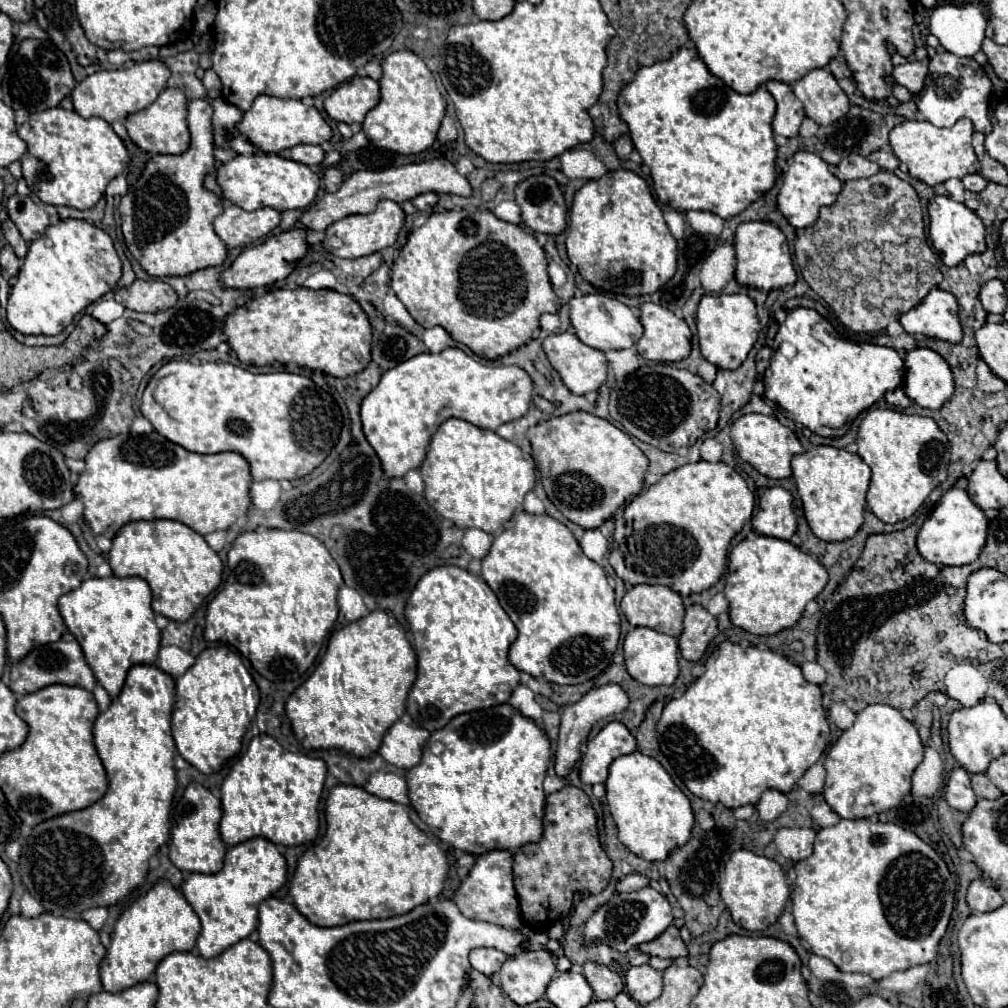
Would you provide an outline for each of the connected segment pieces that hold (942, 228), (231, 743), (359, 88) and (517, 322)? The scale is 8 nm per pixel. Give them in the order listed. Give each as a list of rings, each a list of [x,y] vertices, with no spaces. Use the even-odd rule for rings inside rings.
[[[934,196],[930,200],[930,204],[928,204],[928,216],[930,216],[930,240],[932,240],[932,246],[940,254],[940,258],[942,258],[942,262],[946,266],[958,266],[966,256],[982,254],[986,250],[984,224],[964,204],[954,202],[948,196]]]
[[[228,646],[202,650],[186,674],[176,678],[176,702],[172,710],[172,736],[180,756],[202,774],[218,772],[242,746],[242,736],[250,726],[260,702],[258,686]]]
[[[354,76],[340,84],[326,100],[324,108],[336,122],[362,124],[366,112],[370,112],[380,100],[380,84],[368,76]]]
[[[450,210],[446,214],[434,212],[424,224],[412,230],[406,246],[392,264],[390,276],[398,300],[422,328],[440,326],[476,356],[498,360],[532,338],[534,330],[538,330],[538,318],[544,312],[556,314],[560,310],[560,298],[552,294],[546,266],[544,250],[526,228],[498,220],[490,210]]]

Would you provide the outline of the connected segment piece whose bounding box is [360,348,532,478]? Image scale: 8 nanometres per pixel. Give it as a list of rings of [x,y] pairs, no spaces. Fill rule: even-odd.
[[[446,348],[438,354],[430,354],[430,352],[418,354],[406,362],[398,364],[398,368],[384,372],[380,378],[380,384],[362,400],[360,418],[362,418],[364,436],[376,452],[382,472],[388,478],[402,478],[402,476],[406,476],[408,470],[420,468],[432,434],[448,418],[460,418],[478,428],[496,430],[498,426],[502,426],[506,422],[522,418],[528,410],[530,398],[532,398],[532,380],[522,368],[482,364],[482,362],[476,362],[474,358],[470,358],[460,348]]]

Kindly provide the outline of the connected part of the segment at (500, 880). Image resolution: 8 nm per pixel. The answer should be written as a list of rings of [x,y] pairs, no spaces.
[[[488,852],[486,856],[480,856],[466,880],[456,890],[454,902],[466,918],[494,922],[508,928],[520,928],[528,938],[528,948],[524,948],[525,951],[540,950],[548,942],[548,932],[532,932],[522,924],[518,898],[512,884],[512,852]]]

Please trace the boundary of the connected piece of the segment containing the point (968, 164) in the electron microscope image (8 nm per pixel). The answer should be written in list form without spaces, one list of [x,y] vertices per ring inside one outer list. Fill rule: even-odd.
[[[966,118],[958,120],[950,128],[938,128],[926,120],[924,122],[906,120],[894,126],[894,130],[890,132],[890,146],[896,158],[908,166],[908,172],[912,178],[922,180],[928,186],[936,186],[950,178],[964,178],[968,174],[980,172],[980,164],[970,144],[972,134],[974,134],[974,126]]]

